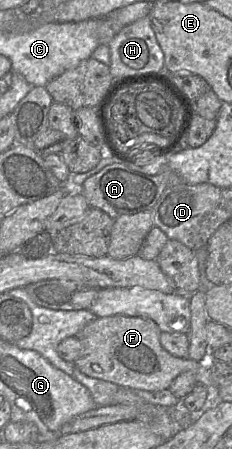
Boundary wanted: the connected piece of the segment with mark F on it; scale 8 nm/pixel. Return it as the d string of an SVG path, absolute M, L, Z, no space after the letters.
M123 315L95 318L78 335L83 350L74 365L88 377L120 387L144 391L167 390L183 372L191 372L196 376L200 363L168 353L160 344L161 333L159 326L148 318Z

